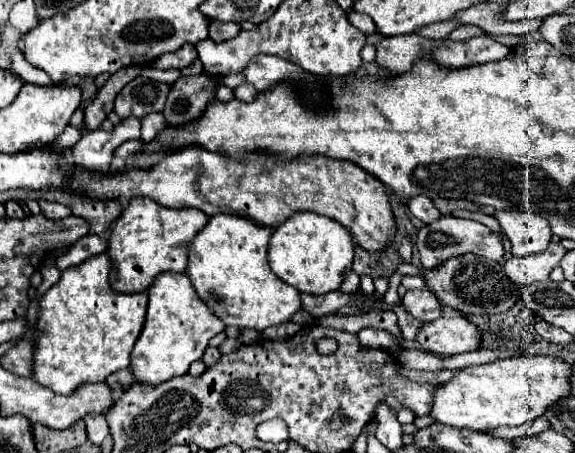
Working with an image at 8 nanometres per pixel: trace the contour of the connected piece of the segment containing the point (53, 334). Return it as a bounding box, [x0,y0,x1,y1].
[35,254,147,396]

